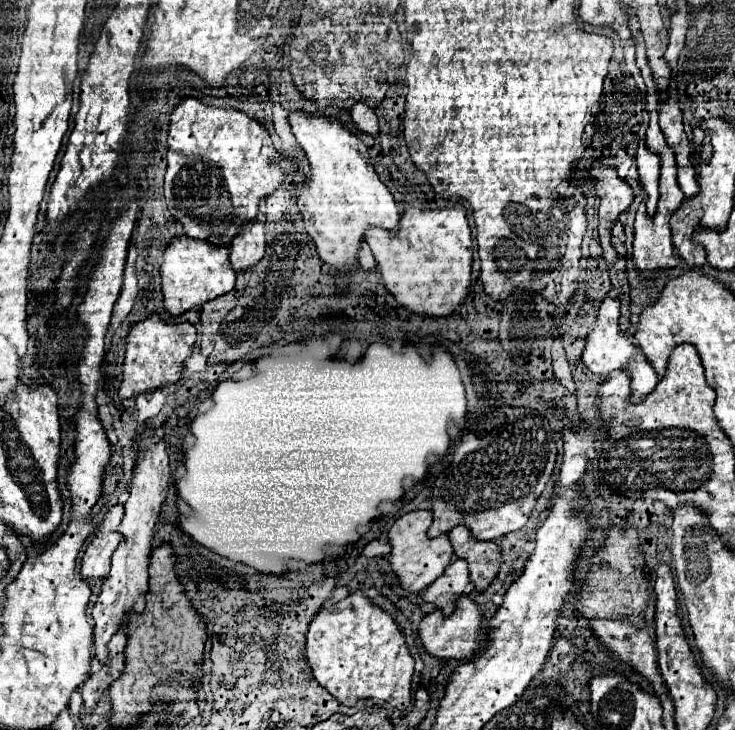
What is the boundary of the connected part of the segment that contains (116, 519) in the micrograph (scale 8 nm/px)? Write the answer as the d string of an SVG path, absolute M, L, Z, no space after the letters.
M115 504L107 510L101 526L95 528L91 540L85 548L81 560L81 576L83 578L105 578L111 568L111 554L121 542L121 534L117 532L125 510L123 504Z

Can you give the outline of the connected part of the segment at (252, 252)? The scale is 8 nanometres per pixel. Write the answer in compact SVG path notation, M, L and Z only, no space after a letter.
M253 222L251 228L241 234L229 246L229 260L237 272L251 270L265 256L265 224Z

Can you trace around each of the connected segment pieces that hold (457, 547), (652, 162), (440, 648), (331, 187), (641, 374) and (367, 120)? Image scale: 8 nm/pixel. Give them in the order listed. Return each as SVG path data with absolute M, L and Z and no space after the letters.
M463 524L455 526L447 536L453 544L455 556L469 564L471 582L479 592L483 592L499 572L499 566L501 566L499 544L473 540L469 528Z
M647 120L641 122L641 130L639 130L641 140L639 140L635 162L639 168L645 166L645 186L641 188L647 194L647 214L653 216L657 210L657 198L659 198L659 156L645 146L645 128L647 128Z
M469 596L459 598L457 608L451 616L443 618L441 610L433 610L431 614L427 614L419 624L419 638L425 652L435 658L455 658L455 660L463 660L479 652L477 650L479 648L479 622L483 622L481 614L483 612Z
M289 112L293 134L309 158L311 176L297 188L297 204L307 234L317 246L319 258L337 272L351 272L359 266L359 244L369 228L397 230L399 208L387 186L369 164L369 150L363 140L337 120L319 114Z
M607 296L603 302L601 302L601 308L599 308L599 314L597 314L597 322L595 322L595 328L593 332L587 336L585 340L585 350L583 350L583 356L581 356L583 364L593 372L593 374L599 374L599 376L609 376L609 372L613 370L625 370L631 378L631 402L637 404L637 402L643 402L645 396L649 396L653 392L653 388L657 386L657 374L653 370L653 366L649 364L649 360L643 356L641 348L635 346L631 342L631 338L627 338L621 330L619 330L619 300L617 298L611 298Z
M357 102L351 110L351 118L353 118L353 124L357 126L359 132L365 132L373 138L377 138L379 134L379 122L377 122L377 116L375 112L369 108L369 106L361 106L361 102Z

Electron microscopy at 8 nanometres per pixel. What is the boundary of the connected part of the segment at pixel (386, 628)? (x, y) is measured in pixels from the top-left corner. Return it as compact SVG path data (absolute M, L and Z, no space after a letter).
M353 592L345 600L329 608L323 608L313 618L313 622L309 624L309 632L307 632L305 656L313 670L315 680L345 706L355 706L359 700L365 700L365 698L377 698L377 700L391 704L397 710L411 708L413 658L405 646L403 632L399 630L397 622L391 620L389 614L385 614L379 606L375 606L361 592Z

